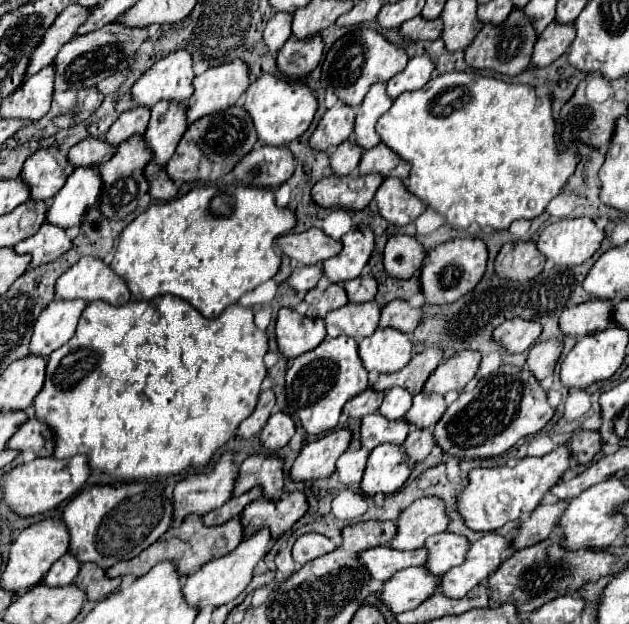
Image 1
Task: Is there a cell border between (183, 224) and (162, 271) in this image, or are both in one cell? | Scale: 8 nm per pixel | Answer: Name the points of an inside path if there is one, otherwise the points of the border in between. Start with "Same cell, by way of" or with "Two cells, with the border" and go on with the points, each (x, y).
Same cell, by way of (179, 234), (179, 247), (174, 256)

